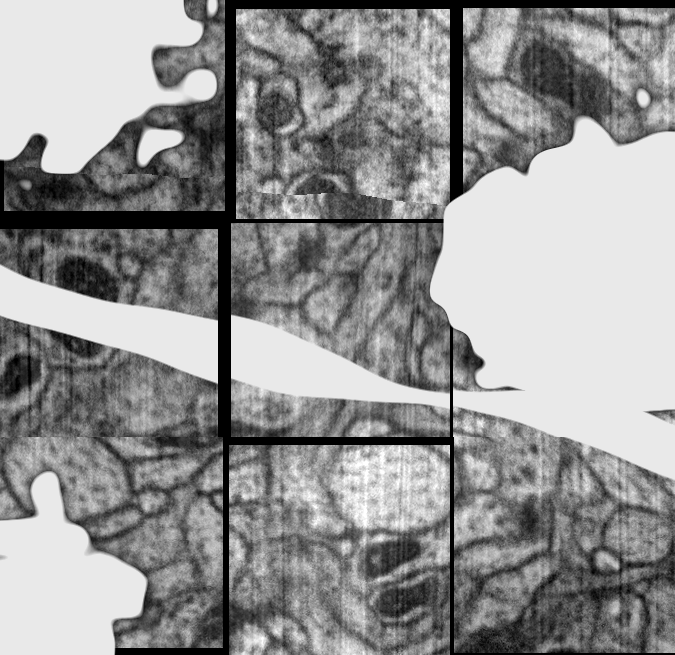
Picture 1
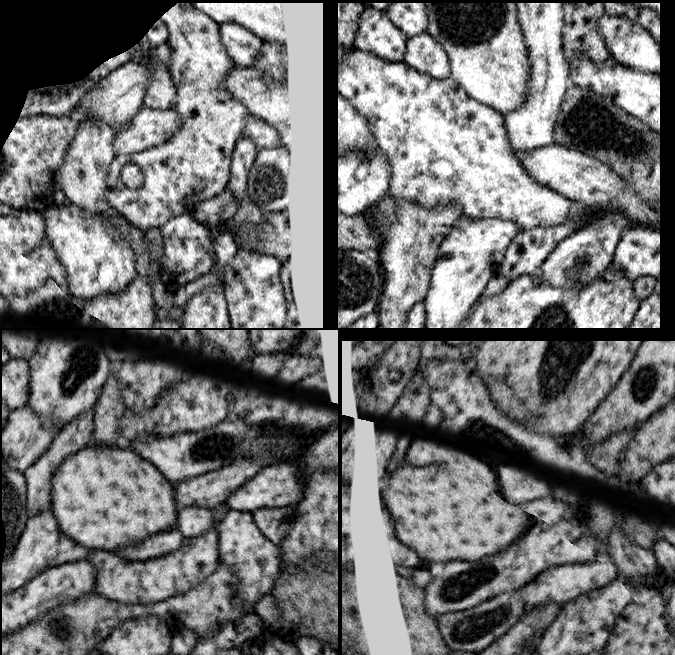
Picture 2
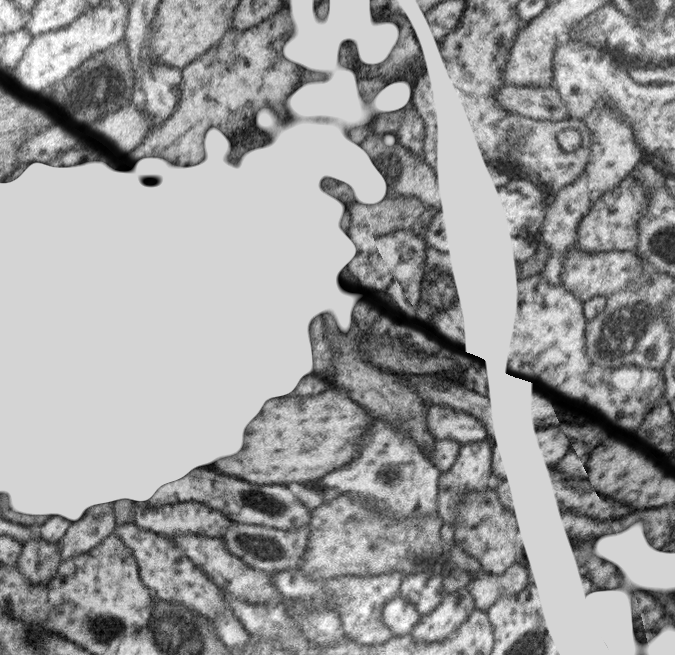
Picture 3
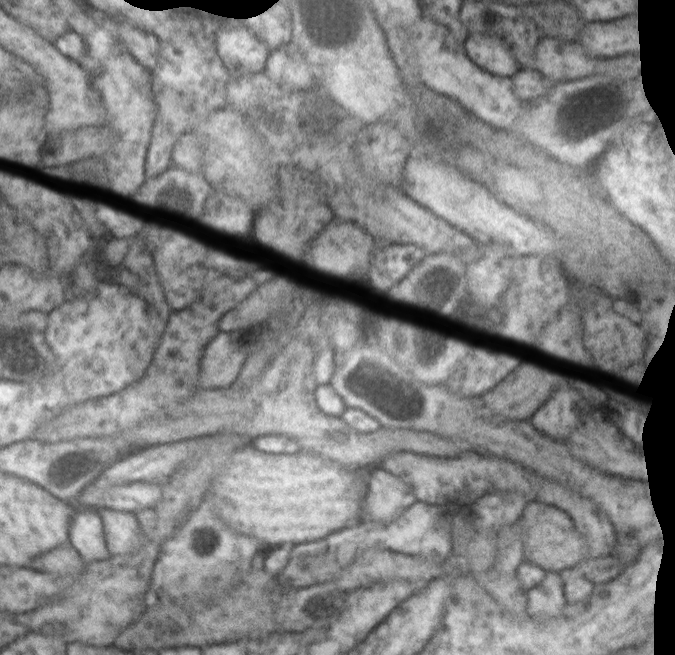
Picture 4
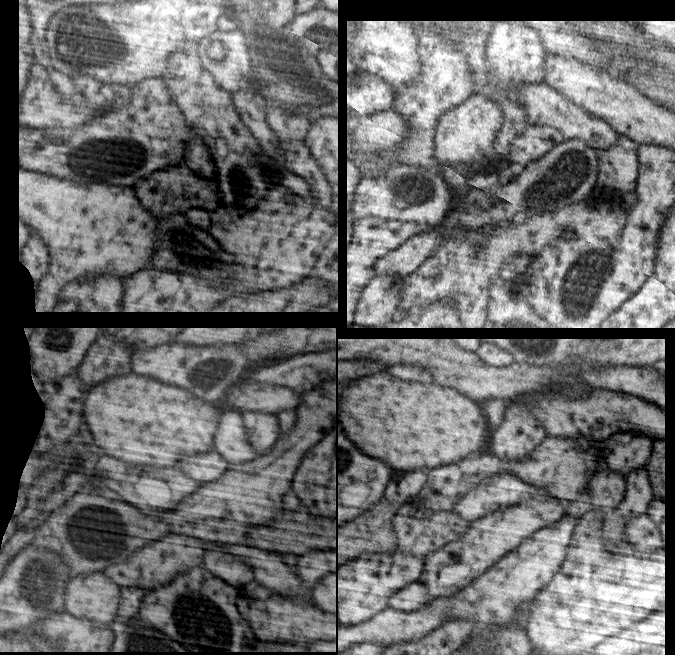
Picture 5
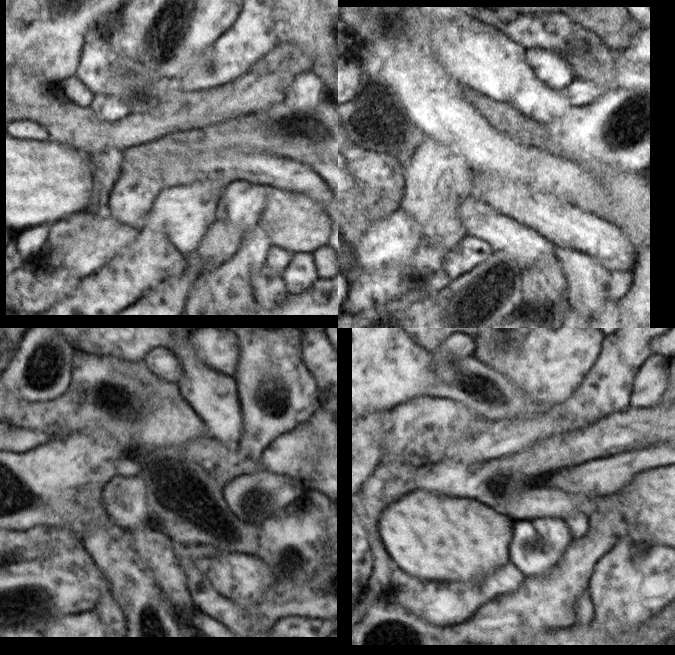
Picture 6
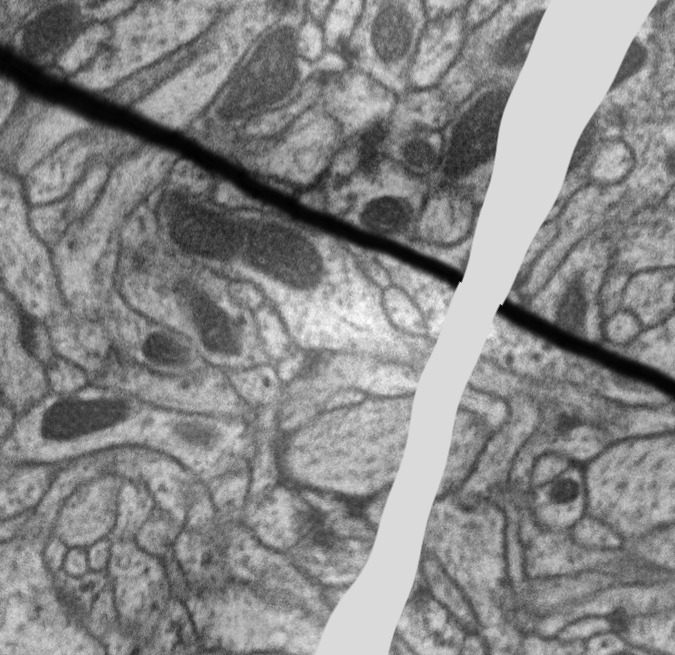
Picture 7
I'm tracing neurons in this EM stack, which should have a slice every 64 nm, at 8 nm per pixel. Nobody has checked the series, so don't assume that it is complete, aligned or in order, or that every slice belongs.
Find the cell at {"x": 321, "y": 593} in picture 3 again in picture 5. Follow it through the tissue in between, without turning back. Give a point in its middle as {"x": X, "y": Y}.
{"x": 363, "y": 587}

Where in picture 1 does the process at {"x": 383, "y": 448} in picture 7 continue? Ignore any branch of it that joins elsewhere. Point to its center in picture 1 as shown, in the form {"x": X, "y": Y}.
{"x": 395, "y": 483}

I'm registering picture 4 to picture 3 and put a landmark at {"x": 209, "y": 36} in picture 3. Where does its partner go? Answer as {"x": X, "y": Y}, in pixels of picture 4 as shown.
{"x": 340, "y": 91}

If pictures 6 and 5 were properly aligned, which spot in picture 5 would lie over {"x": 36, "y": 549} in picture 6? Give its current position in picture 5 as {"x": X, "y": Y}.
{"x": 127, "y": 103}

